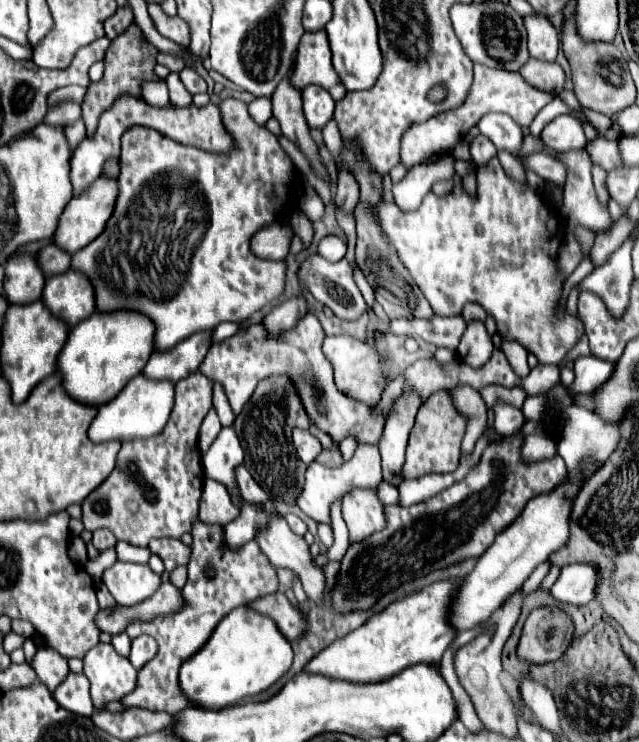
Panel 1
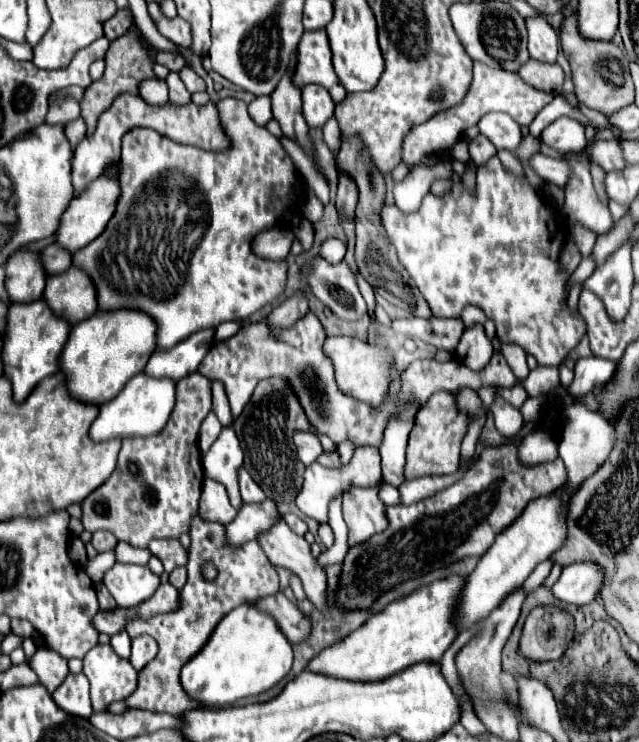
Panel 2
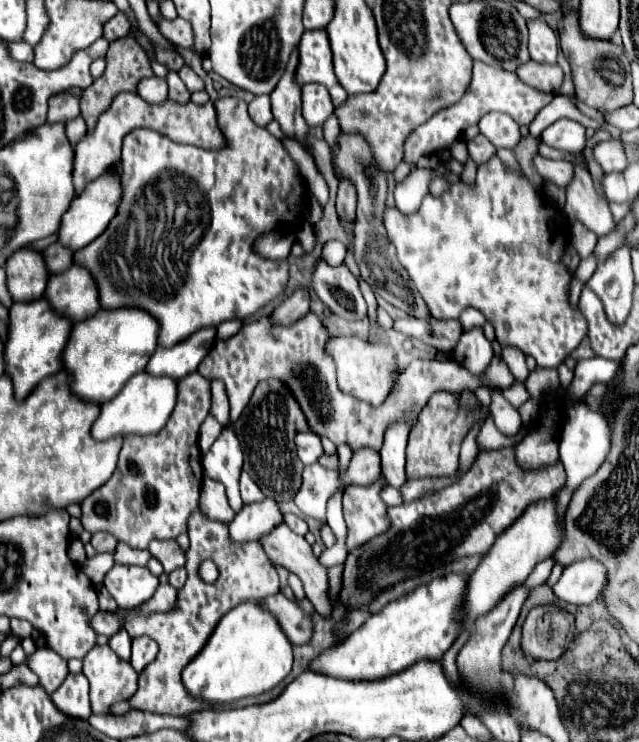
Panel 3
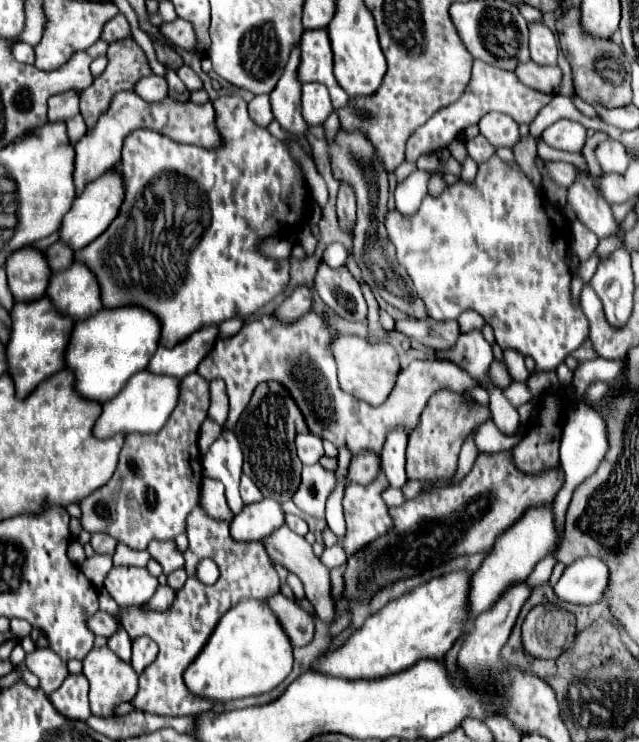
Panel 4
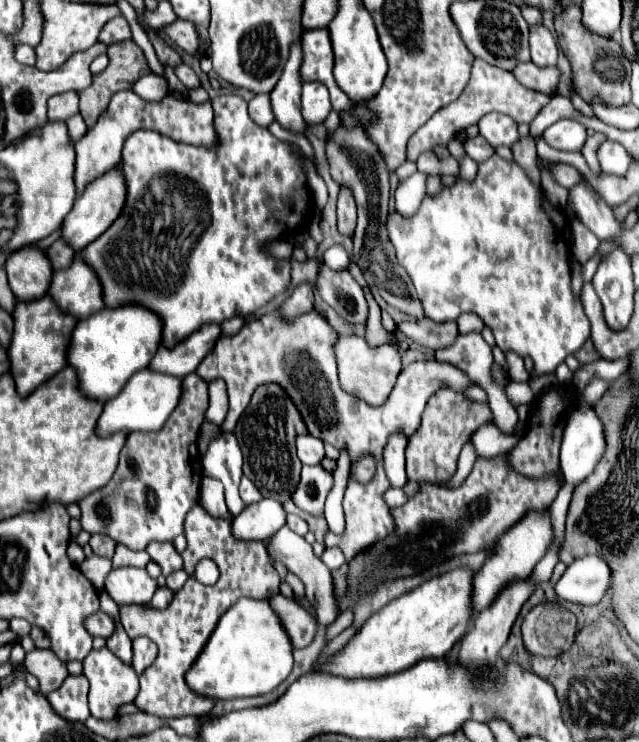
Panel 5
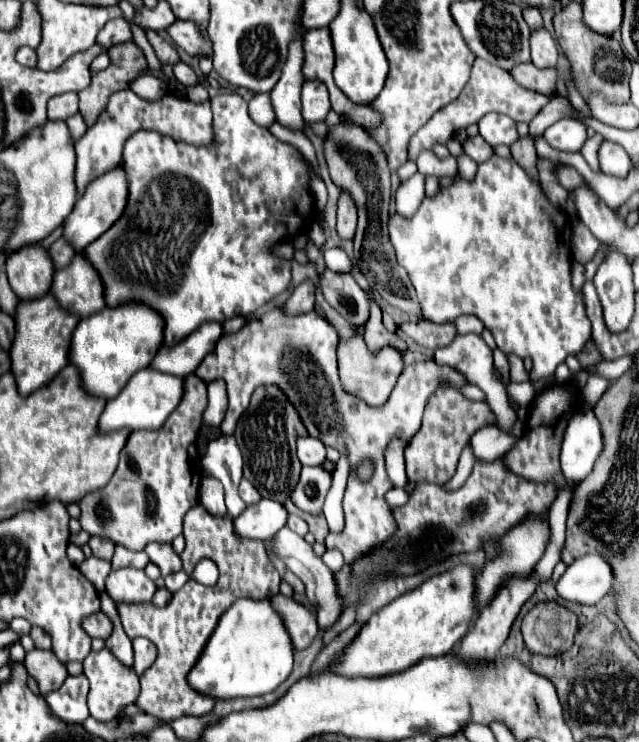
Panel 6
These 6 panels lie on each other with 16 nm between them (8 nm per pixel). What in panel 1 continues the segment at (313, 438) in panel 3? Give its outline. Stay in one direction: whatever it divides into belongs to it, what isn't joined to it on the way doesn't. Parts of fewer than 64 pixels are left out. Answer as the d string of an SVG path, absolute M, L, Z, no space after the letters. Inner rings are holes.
M294 428L292 440L294 440L294 446L296 446L296 450L298 450L300 460L304 460L306 464L314 462L314 458L316 458L316 456L320 454L320 450L322 450L320 440L318 440L316 436L312 436L308 430Z

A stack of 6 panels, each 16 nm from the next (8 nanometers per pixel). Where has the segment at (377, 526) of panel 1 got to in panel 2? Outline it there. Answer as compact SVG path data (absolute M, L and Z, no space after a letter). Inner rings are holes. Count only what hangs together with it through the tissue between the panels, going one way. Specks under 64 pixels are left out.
M352 488L344 494L344 520L348 524L348 544L360 544L388 524L378 488Z

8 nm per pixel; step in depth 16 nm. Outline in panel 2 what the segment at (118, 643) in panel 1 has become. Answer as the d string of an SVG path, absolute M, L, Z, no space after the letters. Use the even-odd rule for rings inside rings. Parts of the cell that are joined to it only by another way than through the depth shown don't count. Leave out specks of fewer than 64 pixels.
M120 632L120 634L112 636L110 646L112 646L122 658L128 658L128 656L130 656L130 636L128 636L126 632Z

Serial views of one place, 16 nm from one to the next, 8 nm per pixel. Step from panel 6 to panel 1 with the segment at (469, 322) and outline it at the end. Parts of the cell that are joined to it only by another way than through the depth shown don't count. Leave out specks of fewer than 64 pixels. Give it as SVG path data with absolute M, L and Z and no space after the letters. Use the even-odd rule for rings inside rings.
M467 303L462 310L462 316L464 316L467 324L472 320L482 320L484 322L487 318L485 310L476 303Z

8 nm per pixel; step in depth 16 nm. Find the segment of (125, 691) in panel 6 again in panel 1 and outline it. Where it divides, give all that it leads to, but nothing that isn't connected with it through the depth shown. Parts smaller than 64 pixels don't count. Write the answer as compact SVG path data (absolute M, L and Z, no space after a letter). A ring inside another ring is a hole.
M104 642L84 656L84 674L90 680L90 694L98 710L110 700L120 700L136 686L136 668L112 644Z

